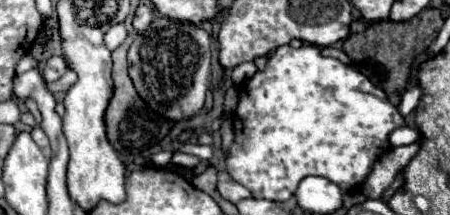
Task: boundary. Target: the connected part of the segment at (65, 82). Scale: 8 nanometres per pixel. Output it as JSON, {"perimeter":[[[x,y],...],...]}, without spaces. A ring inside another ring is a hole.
{"perimeter":[[[68,68],[66,74],[64,74],[60,80],[48,84],[48,88],[50,88],[52,92],[66,92],[66,90],[70,90],[70,86],[74,86],[74,78],[78,78],[78,76],[74,74],[74,70]]]}

